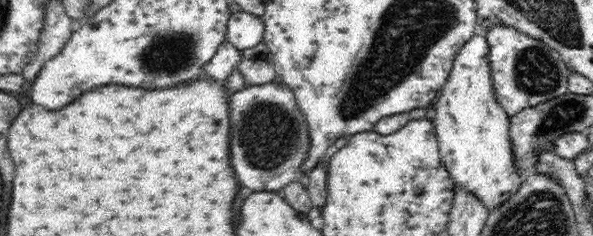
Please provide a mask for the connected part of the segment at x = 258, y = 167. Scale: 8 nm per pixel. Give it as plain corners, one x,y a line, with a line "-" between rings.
284,83
247,85
229,94
230,158
242,186
279,191
297,180
310,148
308,122
291,88

